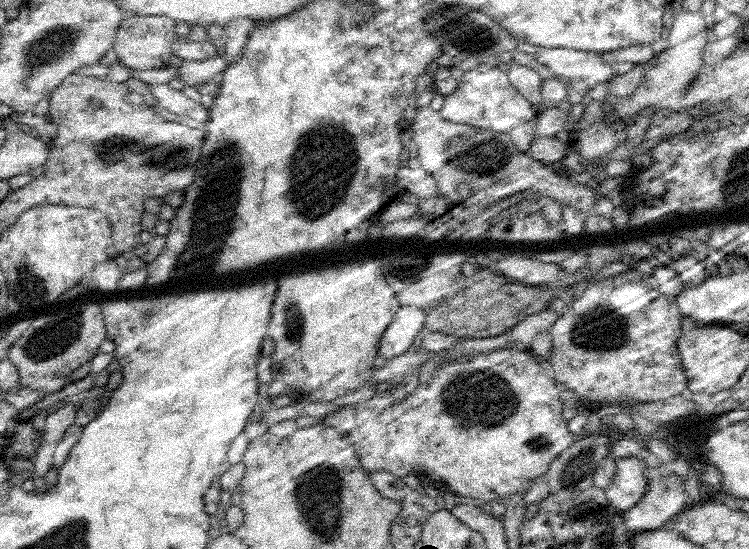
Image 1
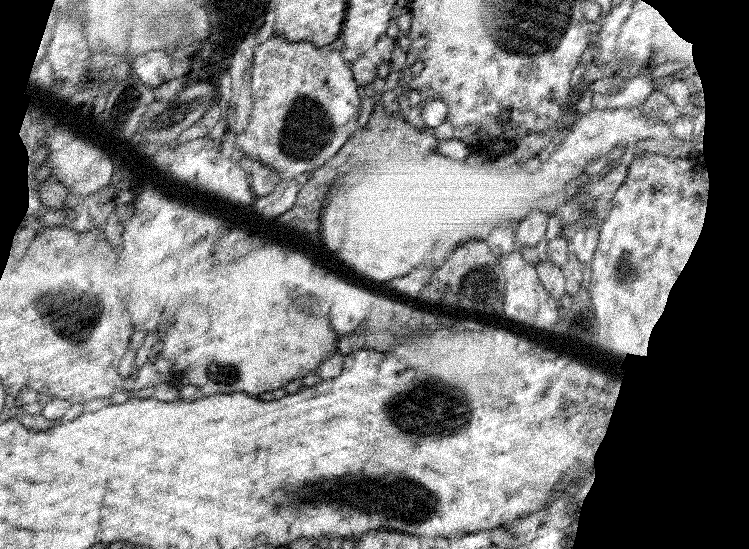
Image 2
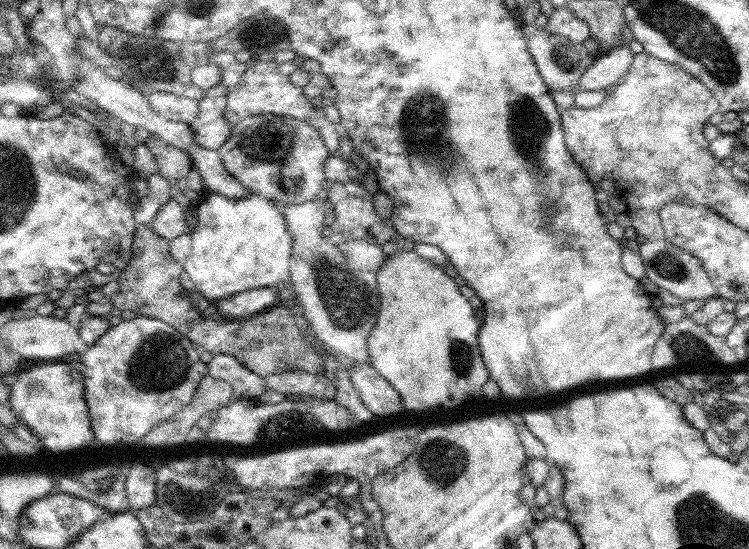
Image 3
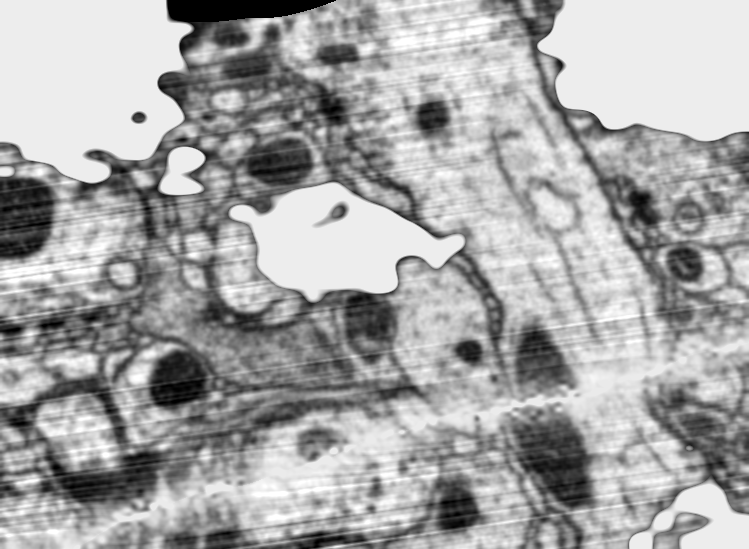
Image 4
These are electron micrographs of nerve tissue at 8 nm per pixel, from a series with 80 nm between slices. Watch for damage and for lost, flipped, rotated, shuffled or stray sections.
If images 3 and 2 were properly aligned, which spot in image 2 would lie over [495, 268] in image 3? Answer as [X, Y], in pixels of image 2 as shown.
[303, 424]

